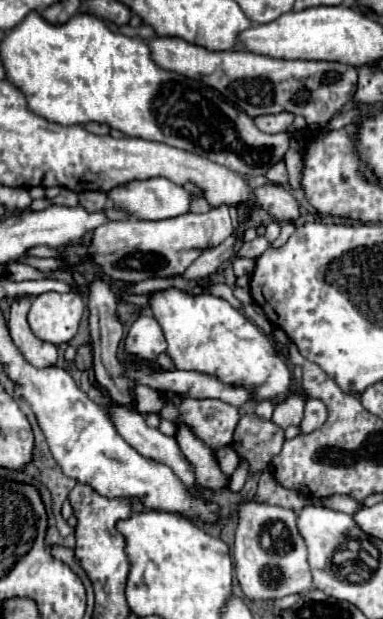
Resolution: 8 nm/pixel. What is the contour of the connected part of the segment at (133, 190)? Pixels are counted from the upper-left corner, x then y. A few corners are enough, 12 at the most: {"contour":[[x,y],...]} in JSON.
{"contour":[[165,177],[107,193],[139,219],[189,211],[193,195]]}

